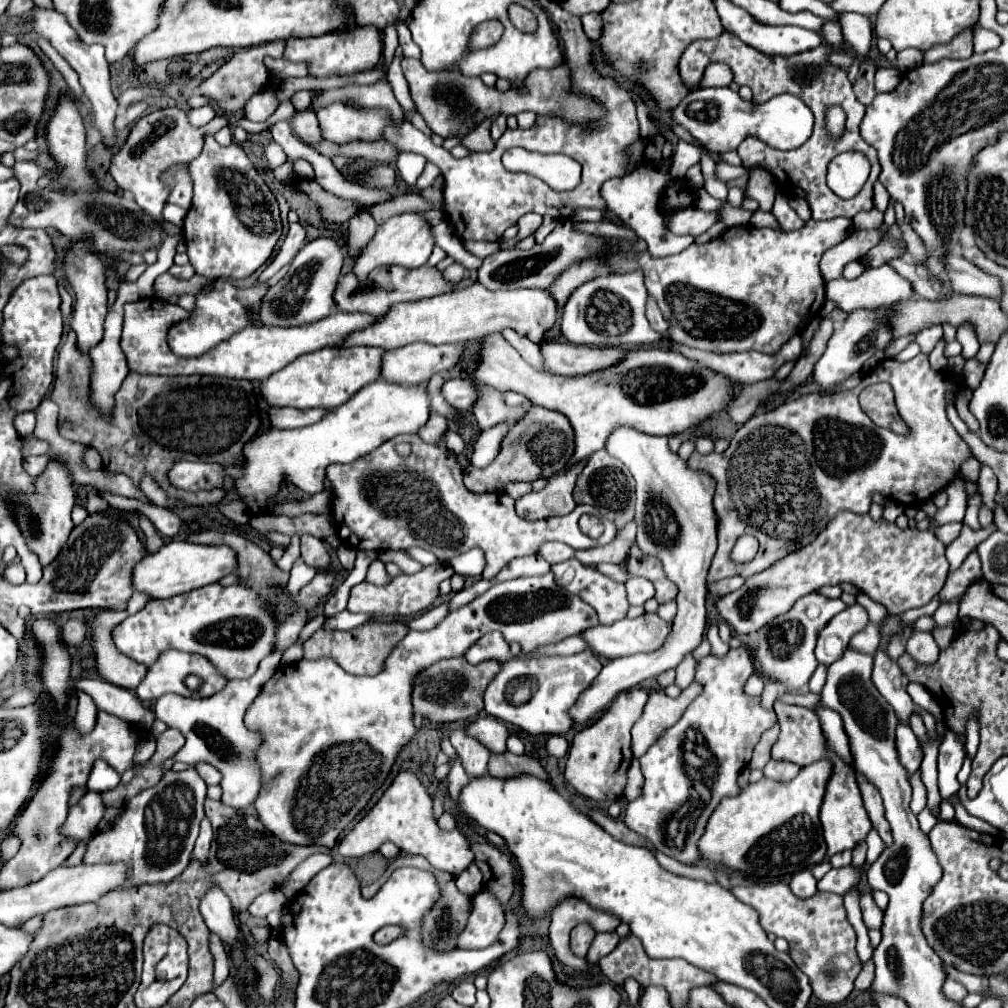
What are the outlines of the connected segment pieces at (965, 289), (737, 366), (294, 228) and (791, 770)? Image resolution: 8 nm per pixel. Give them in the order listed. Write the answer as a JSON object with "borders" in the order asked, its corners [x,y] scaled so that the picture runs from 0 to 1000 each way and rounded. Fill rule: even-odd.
{"borders":[[[[942,253],[942,281],[948,291],[972,293],[982,297],[994,295],[994,281],[988,273],[976,271],[966,261],[954,257],[952,253]]],[[[788,334],[782,340],[774,344],[774,348],[762,352],[754,348],[738,348],[738,350],[706,350],[706,348],[694,348],[685,346],[679,342],[673,342],[673,350],[677,350],[683,356],[688,356],[712,370],[722,372],[724,376],[744,382],[752,380],[756,376],[766,374],[780,358],[792,356],[796,350],[796,334]]],[[[288,221],[286,233],[284,233],[284,237],[282,237],[276,253],[274,253],[272,259],[258,271],[256,279],[258,279],[258,281],[264,281],[272,271],[276,271],[282,263],[286,263],[286,261],[294,255],[294,251],[298,249],[298,245],[300,245],[300,241],[302,241],[302,235],[304,235],[304,227],[302,227],[298,221]]],[[[764,753],[758,761],[758,769],[772,773],[772,775],[782,775],[784,771],[788,771],[794,765],[794,761],[790,757],[782,757],[782,755],[768,755]]]]}

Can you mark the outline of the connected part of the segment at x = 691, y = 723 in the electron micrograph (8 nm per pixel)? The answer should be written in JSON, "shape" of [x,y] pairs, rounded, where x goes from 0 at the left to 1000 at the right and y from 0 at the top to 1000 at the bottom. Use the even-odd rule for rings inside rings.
{"shape":[[[740,642],[724,644],[718,654],[710,654],[706,650],[696,654],[690,662],[690,676],[698,680],[698,686],[683,699],[677,713],[669,721],[665,721],[653,733],[653,737],[649,737],[641,745],[641,749],[633,753],[639,769],[639,779],[635,791],[623,797],[619,816],[623,822],[641,830],[653,844],[661,846],[667,852],[673,852],[675,856],[688,858],[696,854],[692,834],[698,828],[702,811],[706,809],[716,791],[734,787],[732,771],[742,761],[748,739],[752,737],[754,729],[770,717],[770,707],[756,703],[754,693],[744,693],[742,689],[736,689],[736,682],[746,668],[748,658]]]}

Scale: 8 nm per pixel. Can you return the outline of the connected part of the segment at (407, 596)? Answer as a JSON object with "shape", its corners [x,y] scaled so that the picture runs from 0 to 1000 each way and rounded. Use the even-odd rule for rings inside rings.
{"shape":[[[433,559],[433,561],[421,563],[413,570],[391,572],[381,582],[375,582],[375,580],[369,580],[365,576],[359,576],[359,578],[355,578],[355,580],[351,580],[347,584],[345,604],[349,608],[371,608],[371,614],[379,614],[379,612],[385,614],[385,612],[395,612],[395,610],[397,612],[411,612],[411,610],[415,610],[417,606],[425,604],[431,598],[431,594],[435,592],[435,578],[444,574],[448,568],[450,568],[448,563]]]}

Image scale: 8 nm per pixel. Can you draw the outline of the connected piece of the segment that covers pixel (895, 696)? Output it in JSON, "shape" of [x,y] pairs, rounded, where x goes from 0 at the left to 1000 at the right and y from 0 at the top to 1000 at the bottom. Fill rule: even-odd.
{"shape":[[[871,642],[871,646],[867,648],[865,676],[871,682],[871,686],[879,691],[879,695],[887,701],[891,713],[901,715],[907,705],[907,697],[899,686],[901,672],[895,668],[891,658],[881,652],[881,648],[875,642]]]}

